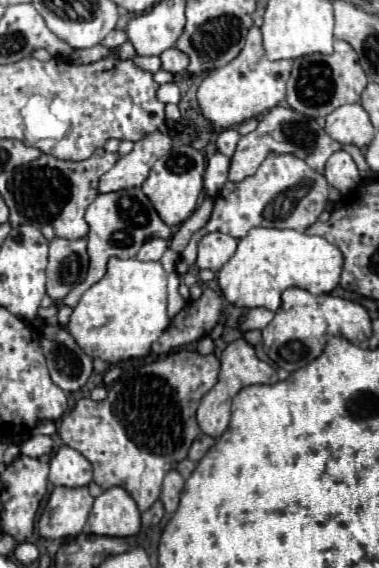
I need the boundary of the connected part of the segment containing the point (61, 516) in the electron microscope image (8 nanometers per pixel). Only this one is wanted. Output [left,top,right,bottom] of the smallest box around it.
[39,487,93,539]

